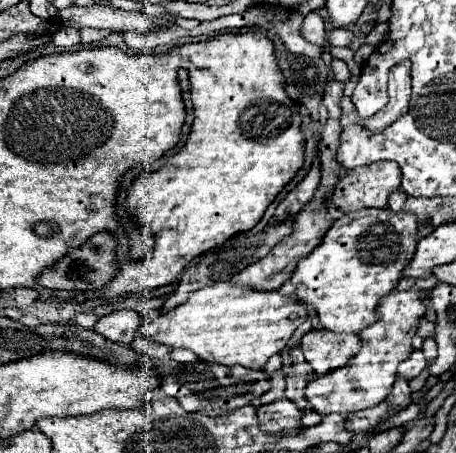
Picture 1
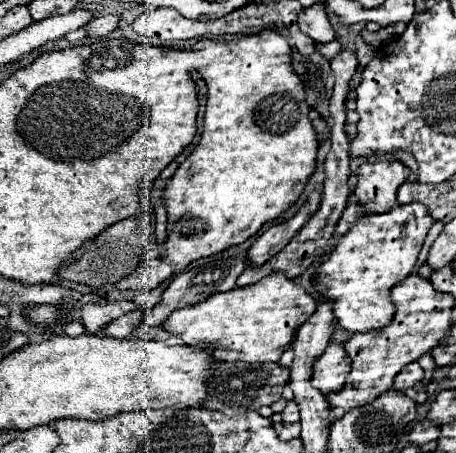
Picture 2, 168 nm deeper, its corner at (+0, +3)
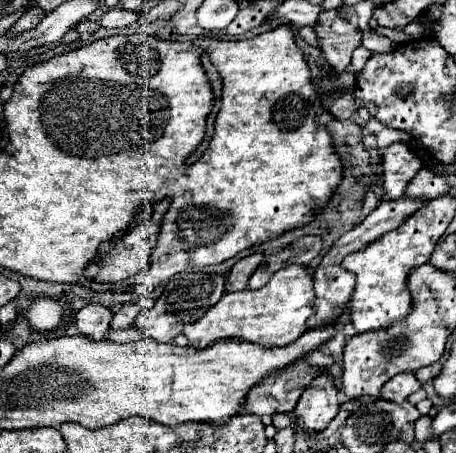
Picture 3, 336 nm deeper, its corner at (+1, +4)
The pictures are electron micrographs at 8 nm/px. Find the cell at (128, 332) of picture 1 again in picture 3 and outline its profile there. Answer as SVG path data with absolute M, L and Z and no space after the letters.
M125 303L115 315L113 315L113 321L111 321L111 329L127 329L135 323L137 315L141 313L139 305L137 303Z

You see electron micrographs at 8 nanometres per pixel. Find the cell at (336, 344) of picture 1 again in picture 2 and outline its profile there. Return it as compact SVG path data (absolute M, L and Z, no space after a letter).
M330 344L326 348L326 354L314 362L314 372L312 372L312 386L328 398L328 394L342 390L342 384L350 372L350 360L344 352L342 344Z

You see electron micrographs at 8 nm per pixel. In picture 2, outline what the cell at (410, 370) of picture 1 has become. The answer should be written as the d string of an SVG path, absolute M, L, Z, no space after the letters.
M412 362L410 366L406 366L406 368L398 374L398 378L394 378L394 386L392 386L392 388L398 390L398 392L404 392L404 390L416 386L418 382L422 382L422 378L424 378L424 370L420 368L418 362Z

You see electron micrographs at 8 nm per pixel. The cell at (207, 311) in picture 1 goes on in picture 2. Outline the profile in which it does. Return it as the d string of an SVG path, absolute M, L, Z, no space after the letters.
M270 274L254 286L234 288L214 294L200 306L176 310L164 326L170 334L182 338L196 348L214 348L214 358L220 362L278 362L282 352L292 344L292 338L316 310L316 300L286 274Z

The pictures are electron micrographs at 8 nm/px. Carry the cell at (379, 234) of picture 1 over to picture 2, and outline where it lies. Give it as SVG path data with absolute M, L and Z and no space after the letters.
M414 202L396 206L386 214L362 216L356 226L338 240L330 258L320 264L316 284L322 296L334 304L336 320L344 330L352 334L370 332L392 322L396 308L390 302L390 290L412 272L432 224L434 218L428 208Z

